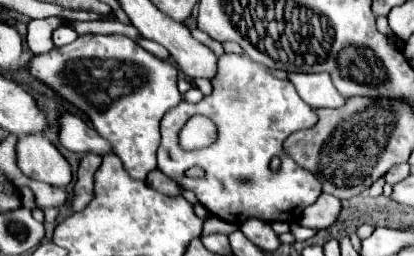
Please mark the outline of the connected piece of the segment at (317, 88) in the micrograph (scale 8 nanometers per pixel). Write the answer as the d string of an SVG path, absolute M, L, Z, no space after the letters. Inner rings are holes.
M289 74L289 82L297 88L297 94L313 108L339 108L345 98L333 86L331 74Z

